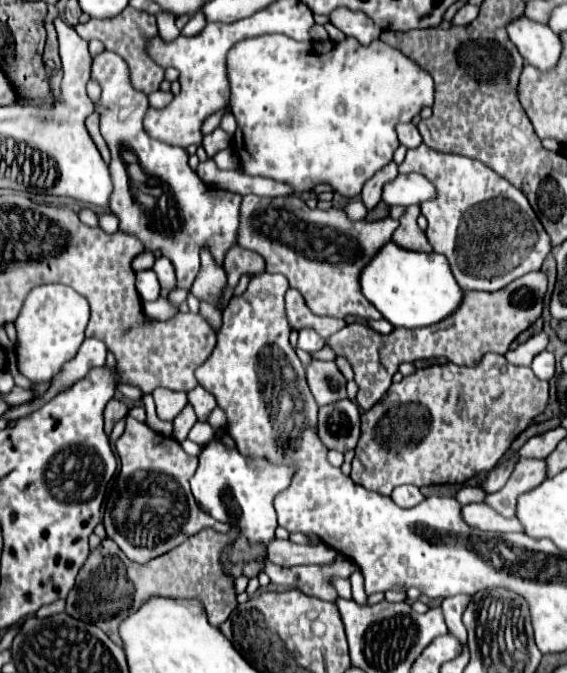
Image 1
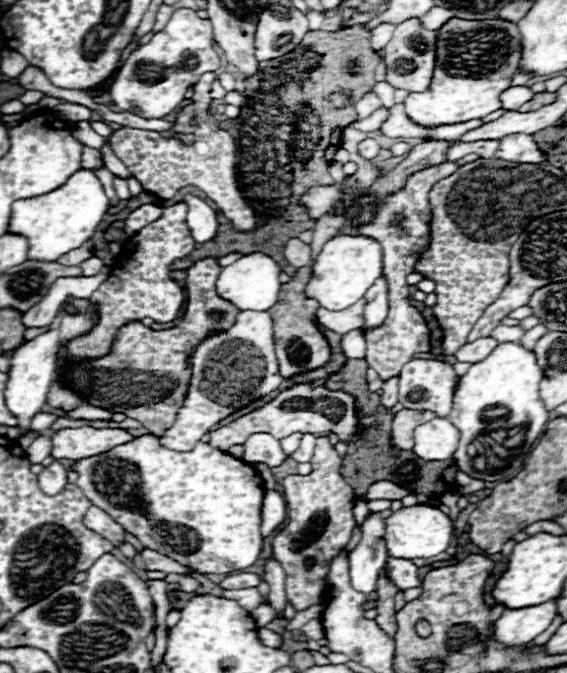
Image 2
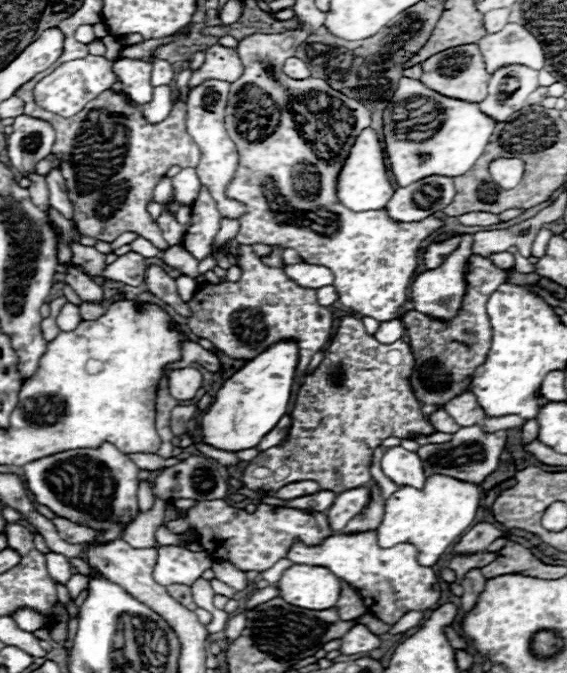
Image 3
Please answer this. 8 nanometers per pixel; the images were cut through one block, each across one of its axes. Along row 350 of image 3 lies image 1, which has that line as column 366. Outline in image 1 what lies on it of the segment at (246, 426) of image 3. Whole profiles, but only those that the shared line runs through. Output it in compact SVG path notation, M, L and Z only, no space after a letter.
M394 242L384 244L378 254L360 272L362 294L382 312L392 326L420 328L436 324L450 316L462 302L464 292L458 288L448 260L436 252L414 252Z

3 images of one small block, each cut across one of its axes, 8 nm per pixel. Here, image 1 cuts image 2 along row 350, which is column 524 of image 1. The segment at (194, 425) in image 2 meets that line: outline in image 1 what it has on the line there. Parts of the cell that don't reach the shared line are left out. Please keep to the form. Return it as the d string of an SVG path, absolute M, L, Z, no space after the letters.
M420 144L420 148L408 150L398 171L400 174L422 174L434 184L436 198L422 202L420 206L428 220L426 236L434 246L434 252L448 258L452 274L464 292L500 290L512 280L540 270L544 258L550 254L550 236L524 192L482 162L436 152L426 144Z

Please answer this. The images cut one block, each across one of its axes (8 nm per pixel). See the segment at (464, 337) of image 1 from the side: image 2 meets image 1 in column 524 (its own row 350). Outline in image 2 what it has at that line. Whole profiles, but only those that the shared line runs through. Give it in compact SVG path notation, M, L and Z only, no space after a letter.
M310 266L300 268L288 284L282 284L278 304L272 310L268 310L272 316L272 324L274 324L274 350L276 350L276 356L280 362L280 374L284 378L290 378L292 374L298 374L304 370L324 366L330 358L330 346L326 342L324 334L314 324L318 302L304 294L304 288L306 288L310 276L312 276Z

